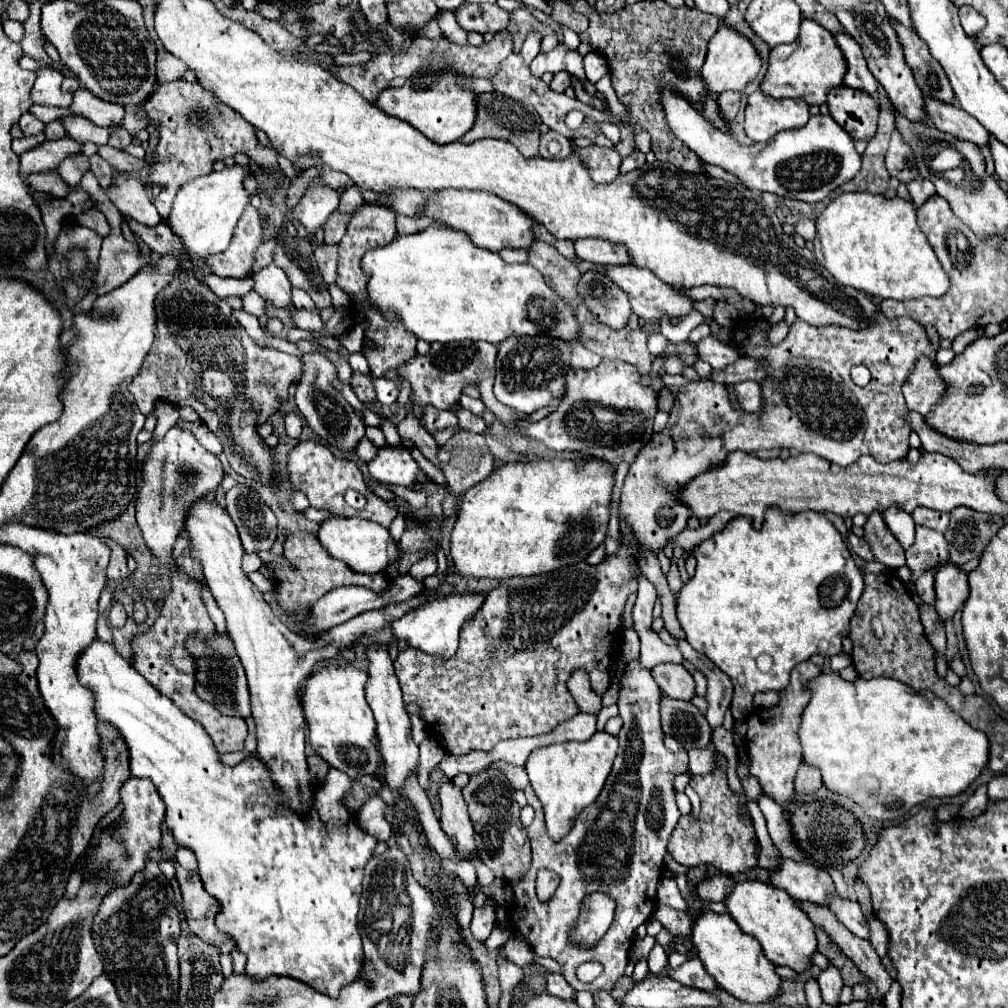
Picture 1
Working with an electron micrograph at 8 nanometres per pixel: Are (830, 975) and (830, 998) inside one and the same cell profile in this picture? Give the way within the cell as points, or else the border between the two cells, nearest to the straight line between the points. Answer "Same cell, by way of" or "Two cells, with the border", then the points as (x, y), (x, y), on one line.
Same cell, by way of (830, 987)

